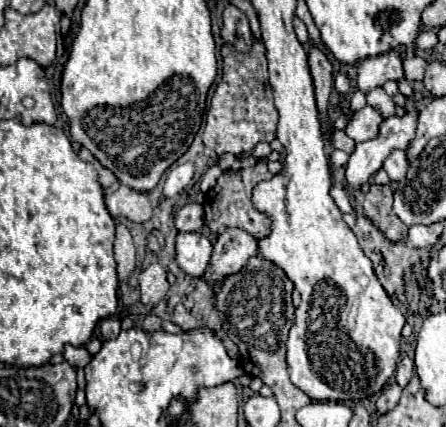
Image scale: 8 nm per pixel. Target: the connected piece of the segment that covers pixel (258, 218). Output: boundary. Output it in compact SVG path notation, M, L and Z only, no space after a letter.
M258 163L258 165L242 169L242 171L224 171L220 175L218 183L206 193L206 199L204 199L206 225L212 229L212 233L220 235L222 229L240 227L240 229L248 231L254 239L266 237L266 233L270 233L270 217L266 217L266 213L258 213L254 209L250 193L260 181L266 181L268 177L272 177L272 173L266 169L264 163Z

